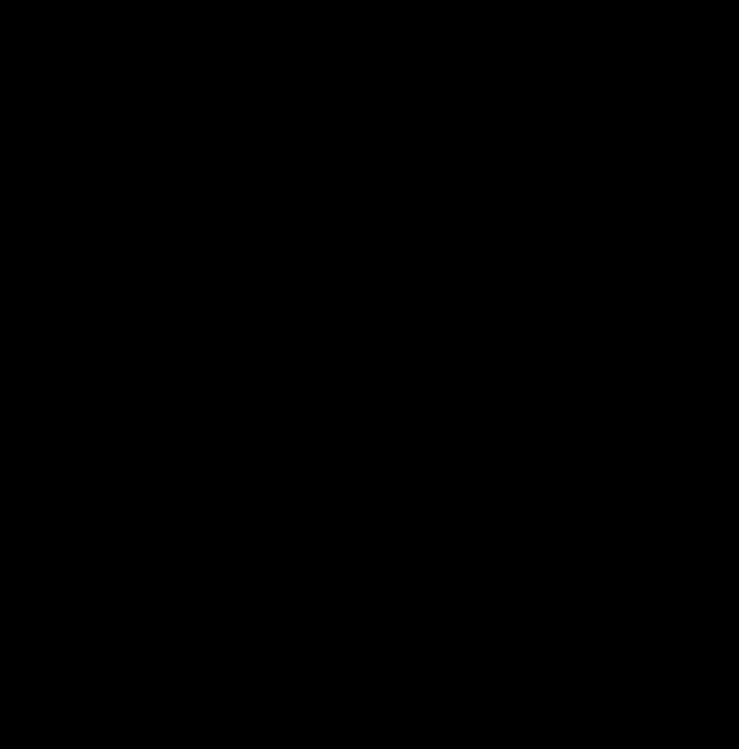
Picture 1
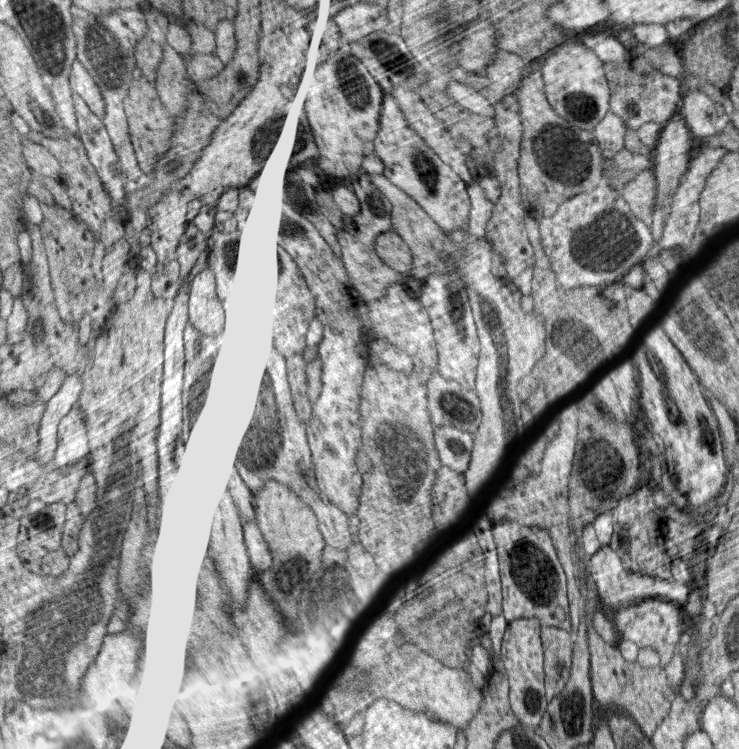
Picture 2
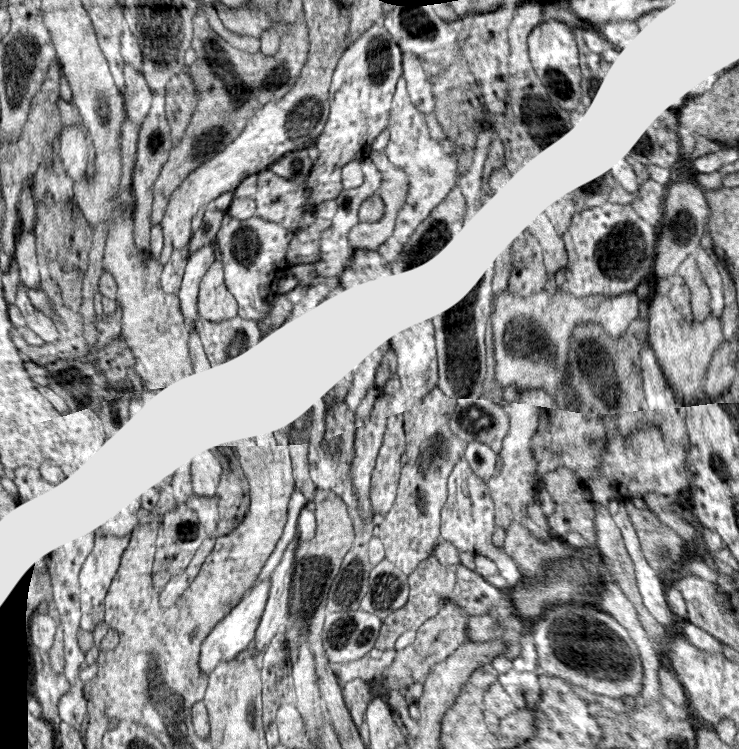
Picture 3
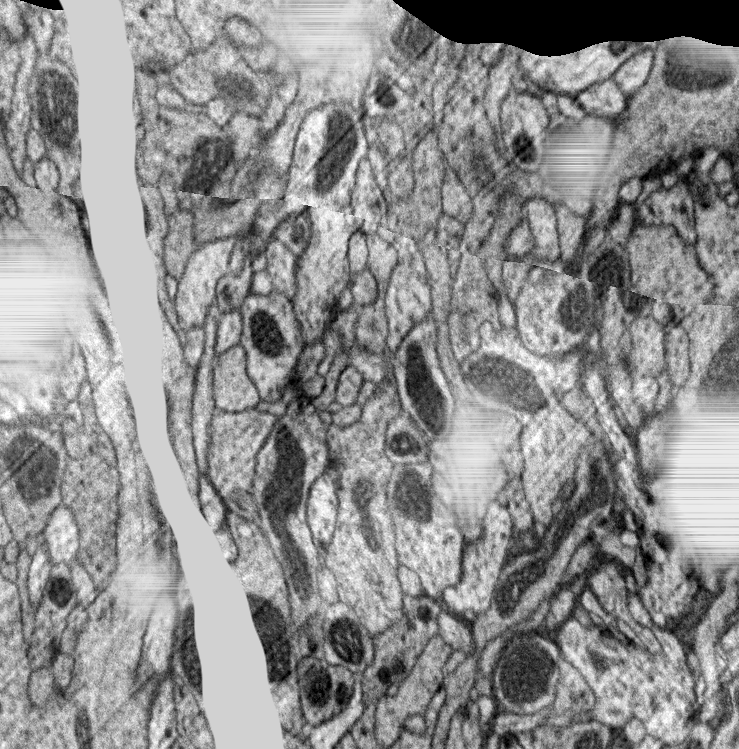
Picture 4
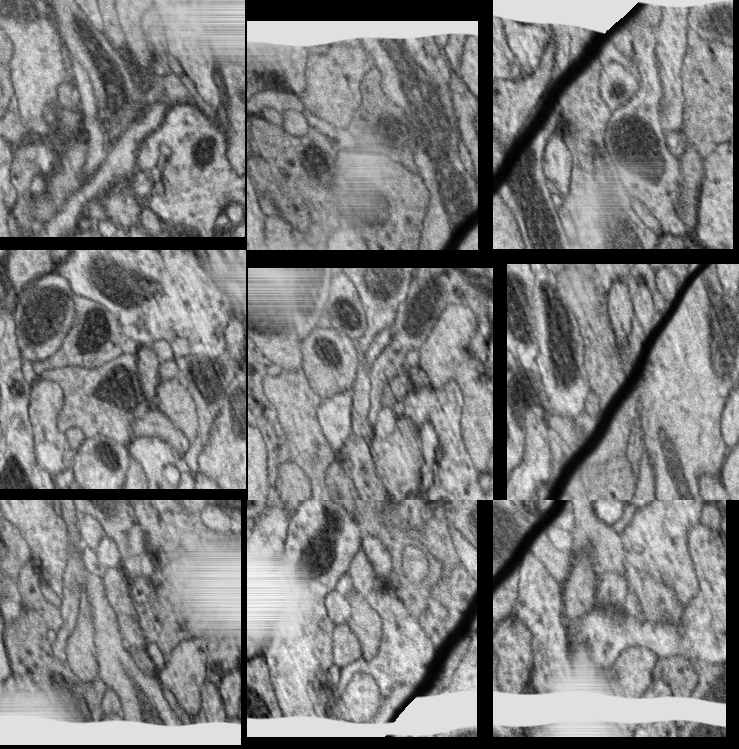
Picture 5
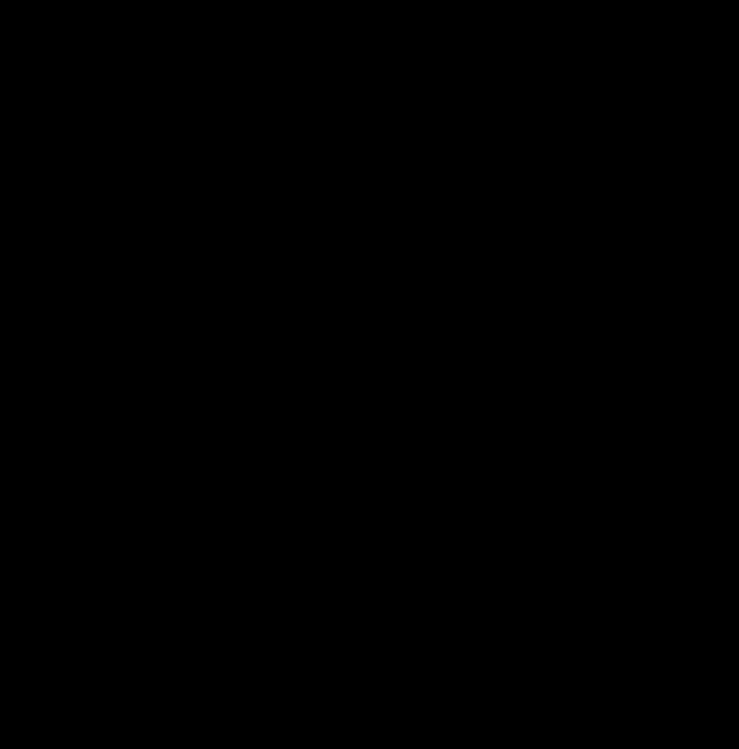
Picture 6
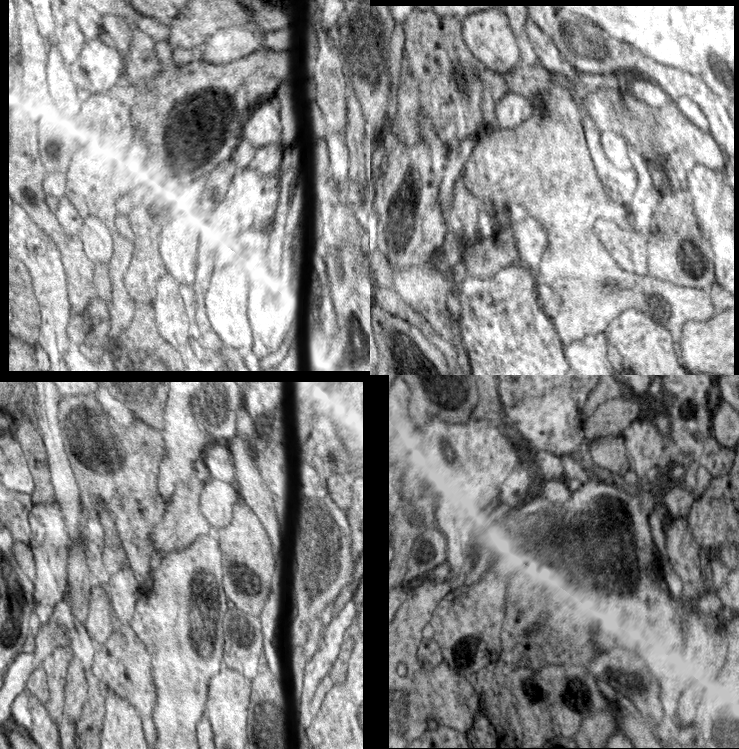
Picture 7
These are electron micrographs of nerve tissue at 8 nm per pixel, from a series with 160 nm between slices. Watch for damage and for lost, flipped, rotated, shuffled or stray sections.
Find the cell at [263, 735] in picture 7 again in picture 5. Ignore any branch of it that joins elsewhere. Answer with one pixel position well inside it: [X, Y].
[295, 403]

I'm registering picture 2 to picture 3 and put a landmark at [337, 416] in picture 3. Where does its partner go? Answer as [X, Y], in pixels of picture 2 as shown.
[297, 379]

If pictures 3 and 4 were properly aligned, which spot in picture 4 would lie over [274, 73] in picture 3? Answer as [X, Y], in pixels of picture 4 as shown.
[233, 131]

